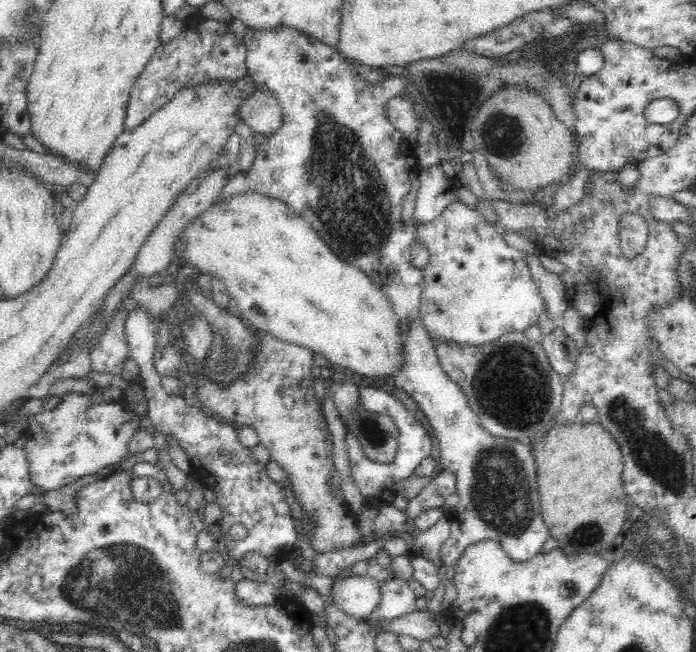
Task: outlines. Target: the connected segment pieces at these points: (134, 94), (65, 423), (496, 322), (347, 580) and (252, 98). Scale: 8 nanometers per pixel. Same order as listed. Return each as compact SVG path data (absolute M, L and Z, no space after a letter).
M207 18L196 31L188 28L170 42L160 42L132 87L124 118L124 131L133 132L154 112L168 104L172 96L182 88L196 88L208 80L236 82L246 72L246 57L247 48L243 41L236 38L228 24L216 19Z
M69 392L54 410L32 416L32 442L24 434L19 443L28 457L31 482L48 492L84 476L98 474L104 468L111 467L115 477L121 476L120 464L132 455L128 442L139 428L139 416L128 404L96 404L84 393Z
M462 201L450 203L441 215L418 226L415 240L430 251L428 266L422 271L423 291L419 315L433 342L448 341L466 347L493 343L507 332L524 333L526 328L537 324L538 318L546 313L544 299L540 297L522 252L508 245L504 235L496 231L494 225L488 224L477 208Z
M374 572L363 575L346 576L342 580L333 577L332 590L330 590L331 601L343 613L366 621L376 610L381 600L381 583L375 579Z
M256 88L239 108L241 120L256 134L272 136L282 128L281 106L272 91Z

